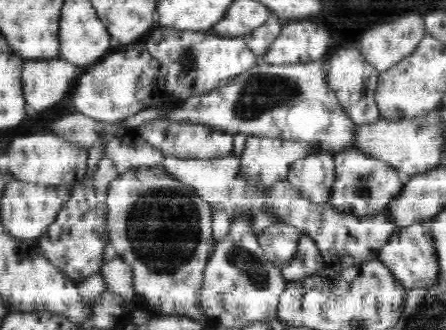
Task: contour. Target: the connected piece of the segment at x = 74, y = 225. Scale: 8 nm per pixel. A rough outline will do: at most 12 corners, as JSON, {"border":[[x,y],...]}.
{"border":[[79,183],[37,239],[75,284],[110,254],[108,207]]}

